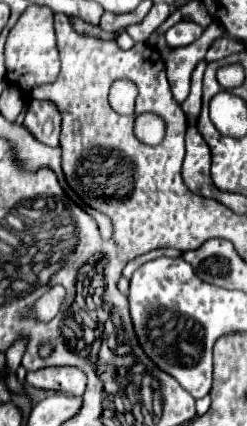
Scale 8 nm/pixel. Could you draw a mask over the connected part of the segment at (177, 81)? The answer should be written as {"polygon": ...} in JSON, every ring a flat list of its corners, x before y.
{"polygon":[[212,22,210,28,204,30,204,34,190,46,186,48,170,48,166,46,164,36,158,38,156,48,162,54,162,60,166,62,166,70,168,70,168,82,170,82,170,90,172,96,178,104,182,104,190,92,190,76,192,70,196,68,196,64,200,60,204,60,206,48,216,40,224,36,224,28,220,22]]}

